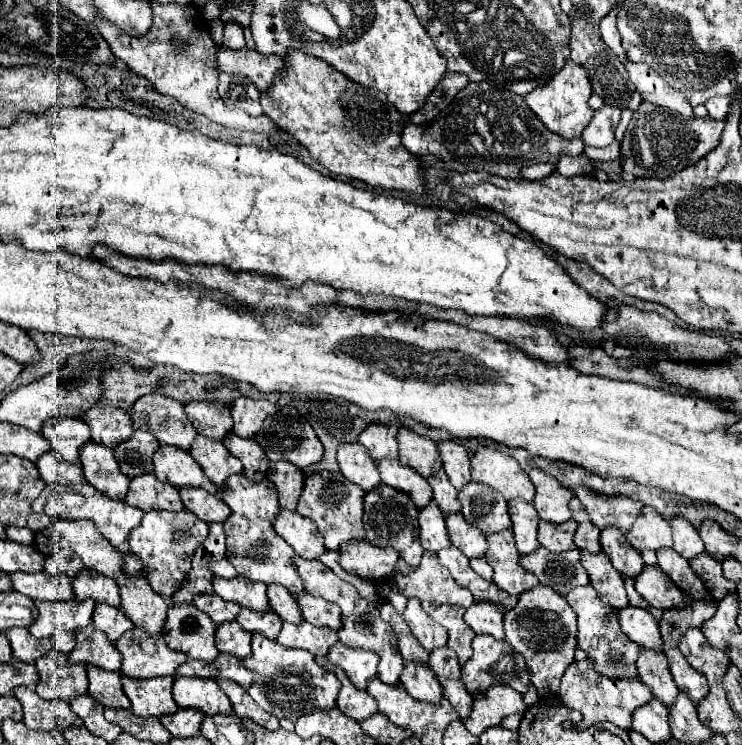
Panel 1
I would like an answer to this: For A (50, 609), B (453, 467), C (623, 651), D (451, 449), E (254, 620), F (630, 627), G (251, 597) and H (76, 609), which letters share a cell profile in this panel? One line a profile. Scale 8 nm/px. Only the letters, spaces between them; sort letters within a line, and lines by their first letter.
A H
B D
C
E
F
G

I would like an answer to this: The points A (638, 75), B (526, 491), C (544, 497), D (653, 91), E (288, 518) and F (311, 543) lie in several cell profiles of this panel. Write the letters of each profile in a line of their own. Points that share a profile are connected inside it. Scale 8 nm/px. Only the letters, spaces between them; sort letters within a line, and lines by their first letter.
A D
B
C
E F

